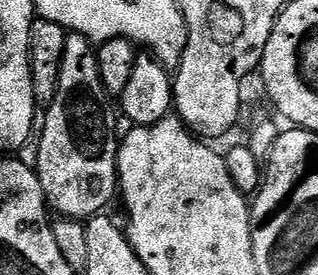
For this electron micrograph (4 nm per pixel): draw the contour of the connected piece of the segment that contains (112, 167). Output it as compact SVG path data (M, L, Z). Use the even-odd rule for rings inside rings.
M72 33L69 34L68 44L66 49L62 53L62 69L60 70L60 76L58 77L58 93L56 94L56 99L47 104L45 113L42 115L42 123L44 119L44 128L39 128L38 139L40 135L40 144L36 147L36 163L34 162L34 170L38 181L42 185L42 193L44 194L45 204L57 216L66 219L79 219L81 221L87 221L94 215L99 215L105 210L104 207L113 198L114 200L118 195L118 176L116 173L116 152L118 150L118 134L116 135L116 119L112 116L112 111L108 108L108 102L110 102L110 96L108 91L102 85L102 77L98 73L98 61L96 60L96 53L93 44L89 43L87 39L83 39L81 35Z

